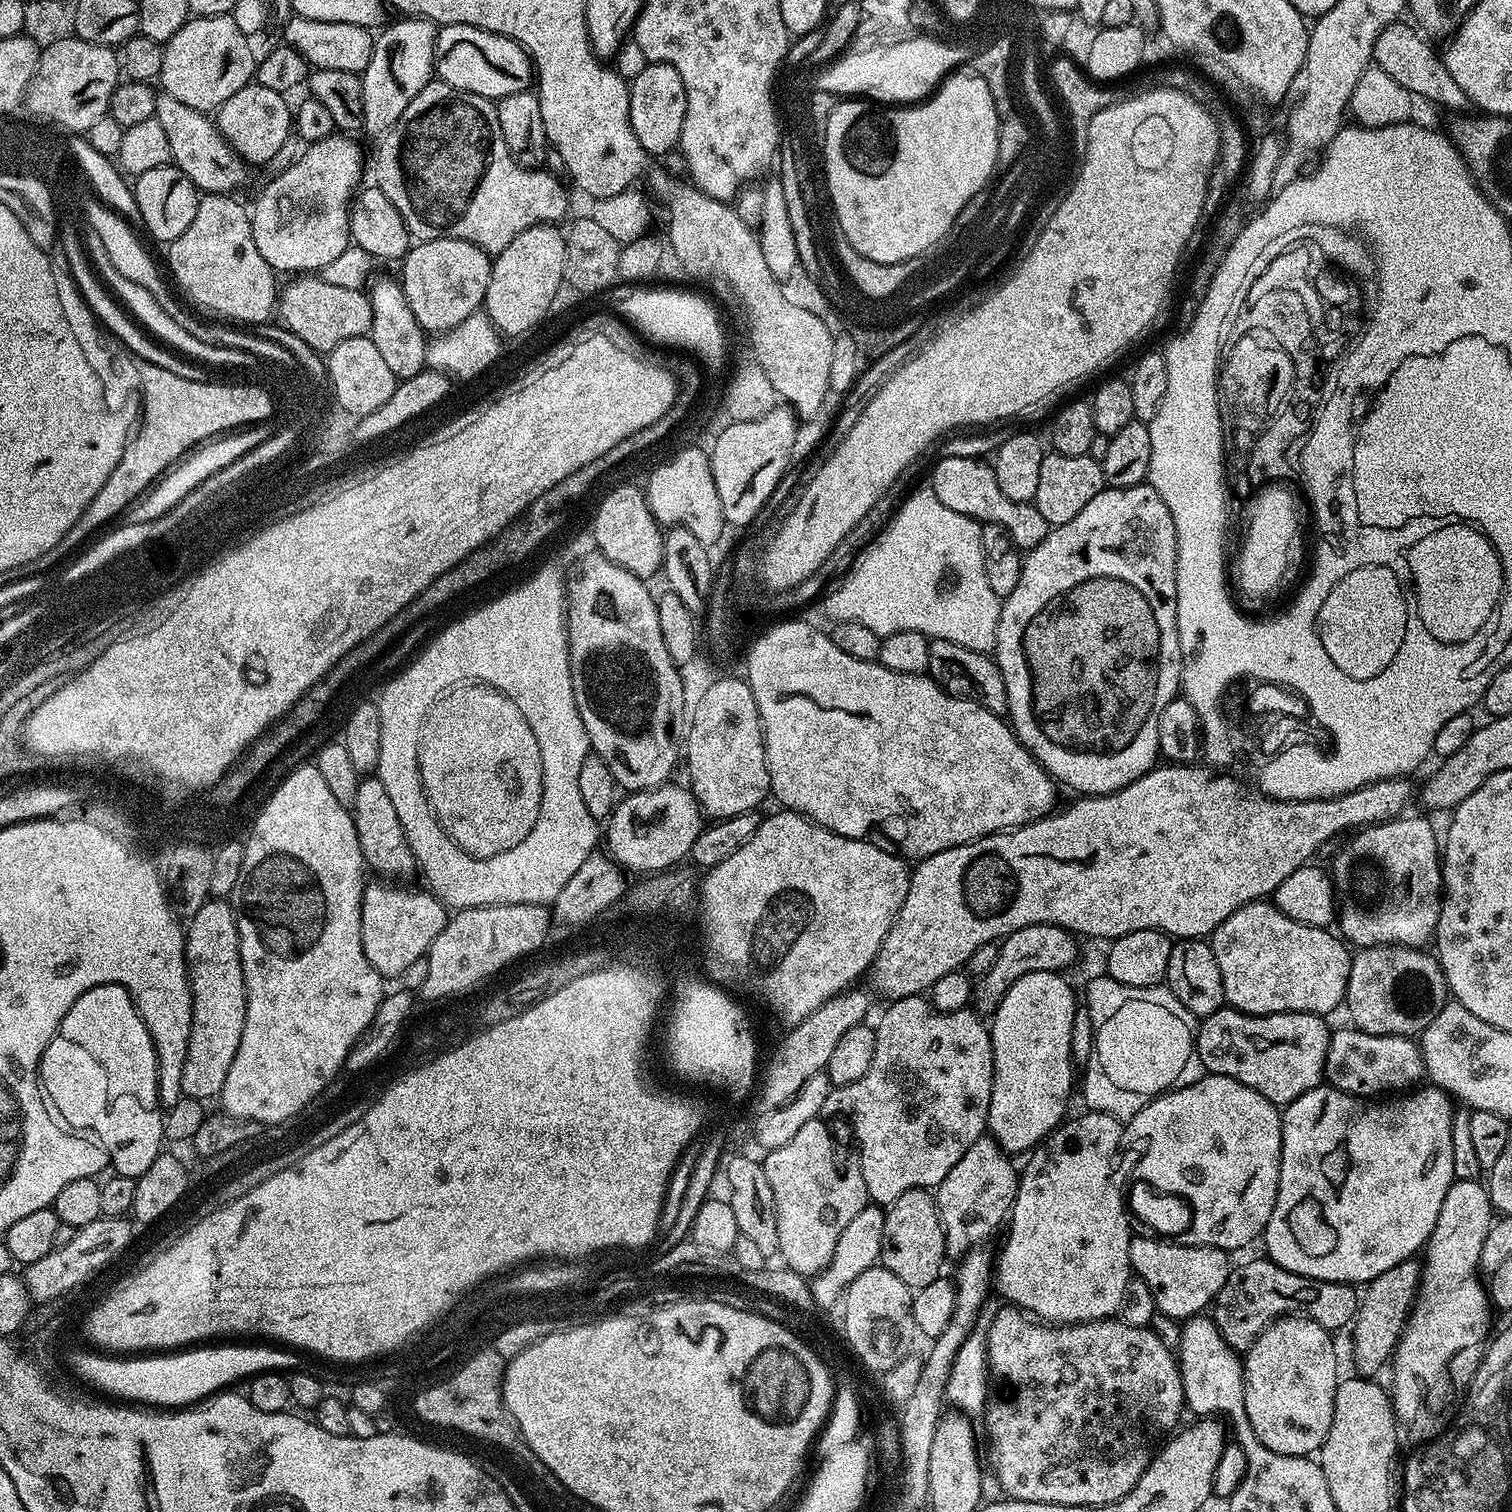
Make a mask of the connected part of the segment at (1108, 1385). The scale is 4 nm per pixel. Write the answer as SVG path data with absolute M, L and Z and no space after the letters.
M1015 1306L1003 1307L997 1310L992 1325L986 1328L986 1339L991 1375L995 1379L997 1376L1008 1389L1005 1390L1004 1396L998 1397L997 1400L996 1397L989 1399L986 1405L986 1417L988 1416L988 1436L992 1439L992 1464L996 1467L1001 1486L1008 1491L1005 1493L1013 1500L1042 1502L1043 1504L1069 1504L1070 1506L1113 1504L1126 1498L1126 1494L1134 1490L1138 1478L1142 1478L1142 1474L1148 1468L1148 1463L1152 1460L1154 1447L1152 1448L1150 1440L1162 1435L1163 1432L1171 1433L1181 1423L1179 1422L1180 1411L1185 1411L1186 1408L1180 1365L1173 1349L1172 1352L1168 1349L1167 1342L1158 1333L1151 1332L1148 1328L1139 1328L1136 1324L1127 1324L1126 1321L1120 1320L1121 1318L1057 1326L1045 1324Z

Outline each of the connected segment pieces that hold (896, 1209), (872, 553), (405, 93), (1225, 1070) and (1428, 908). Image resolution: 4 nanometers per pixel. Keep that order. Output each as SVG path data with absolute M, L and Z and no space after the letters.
M911 1188L894 1203L887 1205L882 1230L882 1250L879 1263L900 1278L911 1290L930 1286L930 1282L941 1279L940 1267L946 1261L944 1231L936 1209L936 1198L931 1191Z
M930 490L916 492L912 497L905 499L900 507L896 509L895 515L888 521L887 527L867 547L856 553L856 559L851 568L841 579L840 585L829 594L825 595L824 612L832 622L858 622L870 630L878 637L889 636L902 630L914 630L918 634L927 636L929 641L945 640L946 642L958 642L958 646L966 646L966 650L978 650L979 652L991 653L996 646L996 635L998 634L998 618L1000 617L1000 606L1002 597L994 594L990 586L990 581L986 578L986 562L982 554L982 534L980 533L981 521L971 520L967 511L959 512L950 510L950 506L944 506L938 502L938 498Z
M422 16L396 19L400 20L394 21L392 25L389 23L379 33L381 36L375 37L370 62L360 76L363 131L375 138L383 137L385 132L391 130L398 122L402 110L406 110L406 106L410 106L416 95L434 79L437 25Z
M1225 1006L1214 1014L1203 1017L1203 1019L1199 1021L1196 1034L1196 1054L1203 1064L1203 1067L1207 1069L1211 1075L1234 1078L1238 1082L1242 1082L1242 1086L1250 1086L1254 1090L1258 1090L1258 1094L1262 1094L1271 1104L1287 1106L1287 1104L1294 1102L1302 1094L1321 1087L1322 1081L1325 1079L1324 1063L1326 1062L1326 1054L1328 1053L1330 1028L1324 1025L1324 1020L1325 1017L1323 1015L1315 1012L1275 1012L1269 1016L1248 1016L1244 1012L1236 1011L1236 1009L1231 1006Z
M1405 815L1403 818L1394 820L1386 820L1382 824L1374 824L1367 828L1353 831L1347 837L1349 840L1337 850L1336 857L1332 860L1330 875L1334 885L1334 895L1338 901L1338 924L1340 920L1338 932L1349 945L1355 946L1357 949L1372 948L1376 944L1400 944L1403 948L1423 949L1425 947L1424 943L1427 940L1429 943L1436 935L1436 923L1440 917L1440 901L1442 899L1442 848L1438 843L1438 832L1436 836L1431 822L1426 817L1407 816Z

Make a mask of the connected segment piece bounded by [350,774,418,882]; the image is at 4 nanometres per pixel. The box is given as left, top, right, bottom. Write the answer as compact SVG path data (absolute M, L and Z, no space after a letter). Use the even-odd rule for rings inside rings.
M372 774L361 779L358 795L354 797L350 811L364 863L371 871L373 868L374 871L381 872L384 875L381 877L392 882L403 881L403 876L417 875L416 859L404 837L402 822L398 822L394 802L390 802L390 794L386 794L386 786L382 786L379 776Z

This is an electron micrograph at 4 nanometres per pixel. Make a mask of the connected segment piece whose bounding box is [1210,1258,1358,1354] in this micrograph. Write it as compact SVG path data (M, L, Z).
M1248 1260L1231 1269L1226 1286L1216 1296L1210 1315L1216 1321L1222 1338L1230 1347L1243 1354L1256 1341L1256 1335L1266 1330L1281 1316L1299 1314L1309 1316L1318 1326L1329 1330L1347 1329L1355 1321L1358 1292L1351 1284L1315 1280L1302 1274L1294 1274L1273 1260Z

